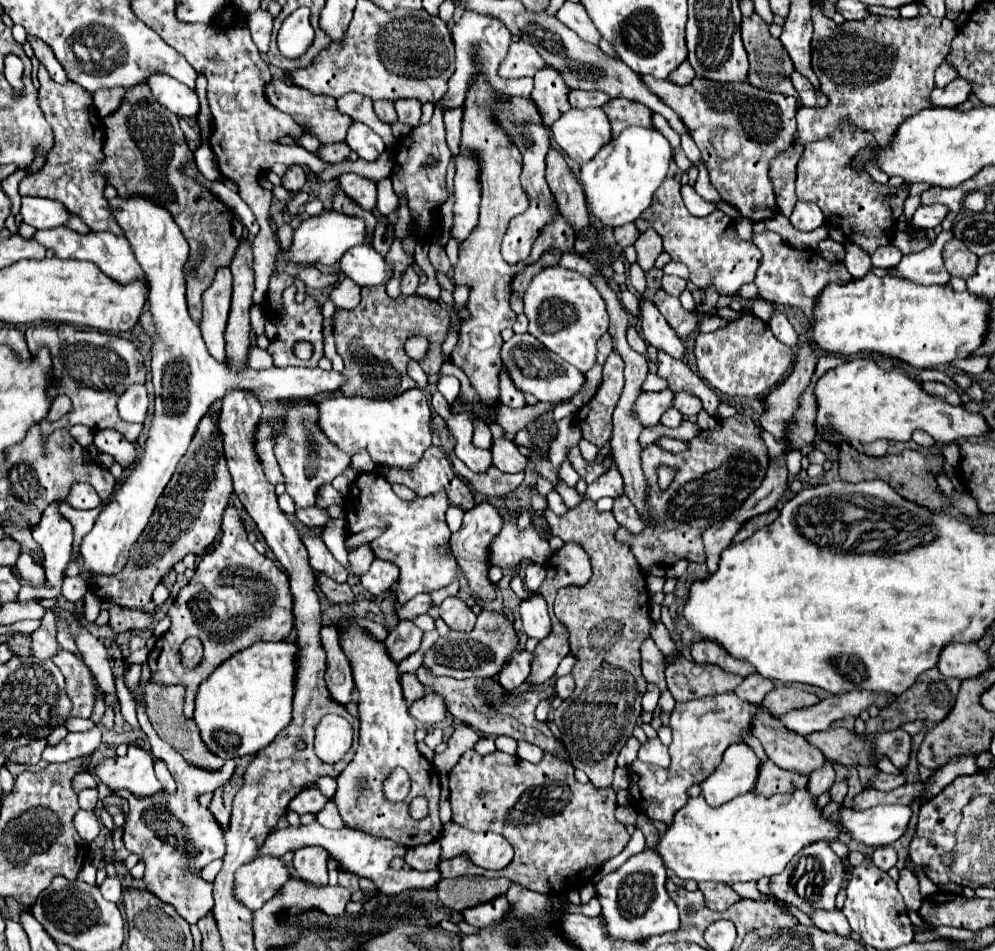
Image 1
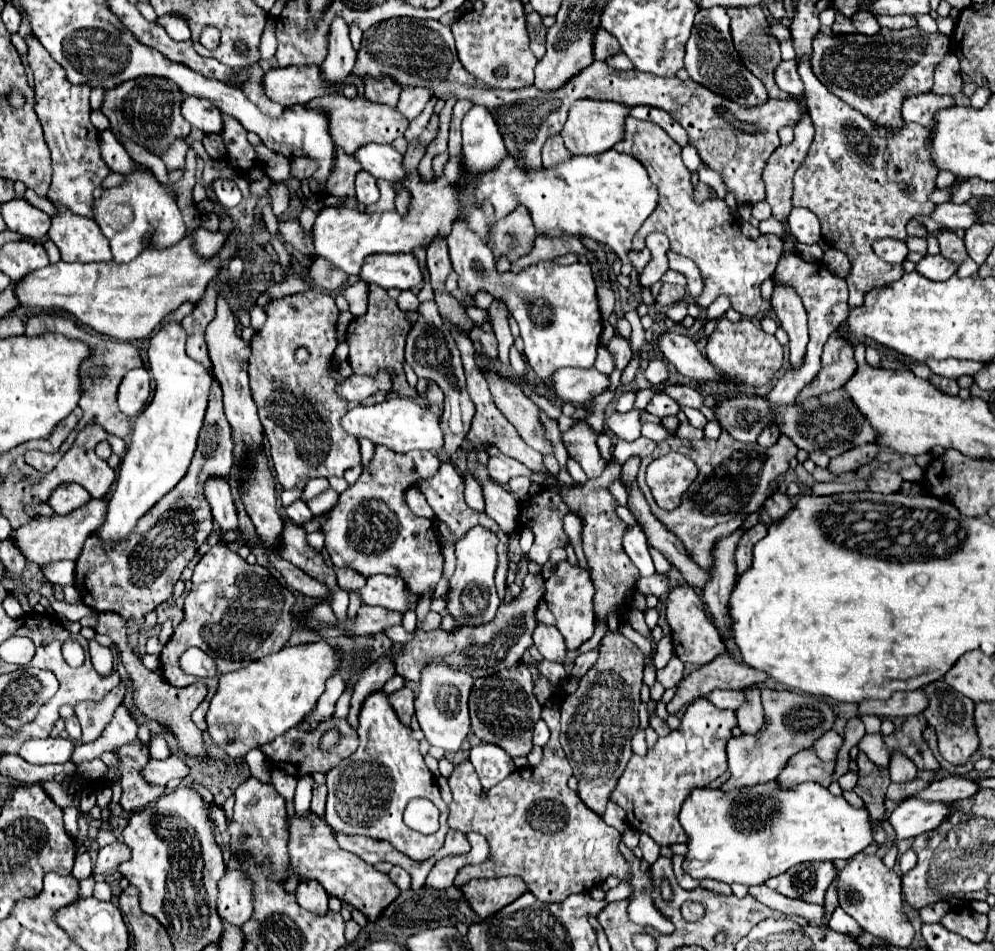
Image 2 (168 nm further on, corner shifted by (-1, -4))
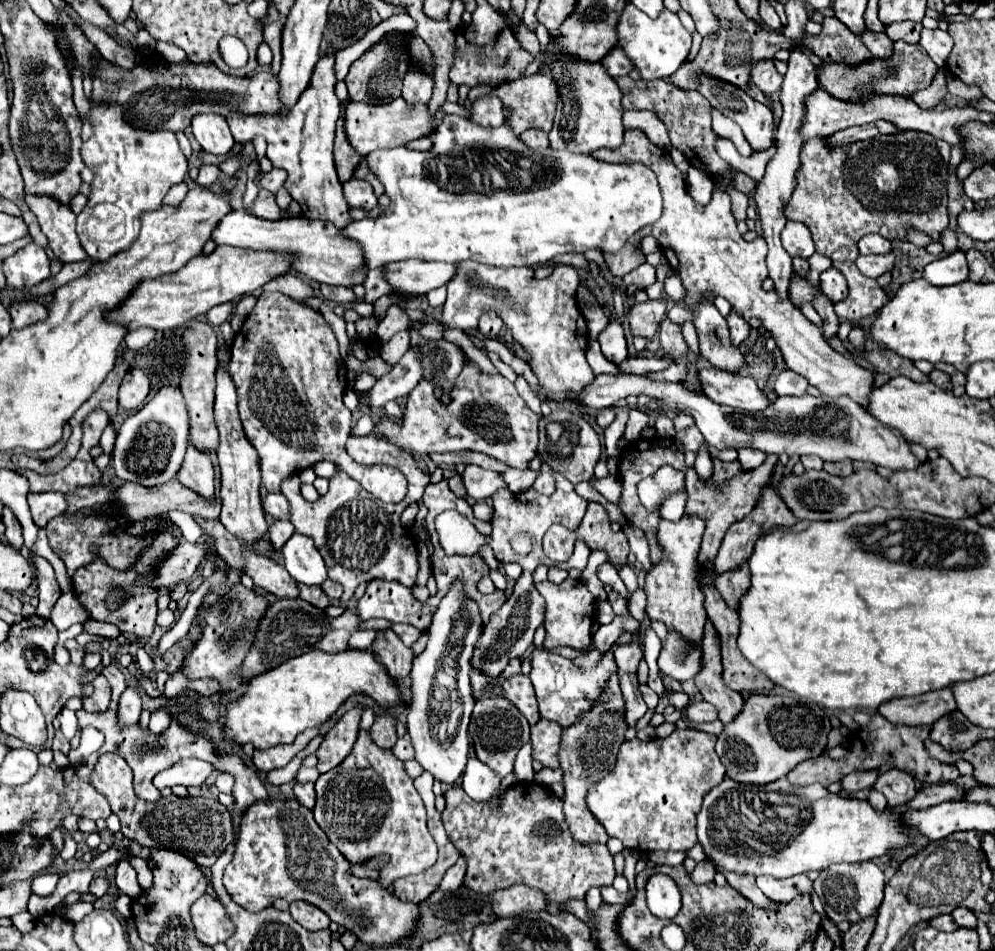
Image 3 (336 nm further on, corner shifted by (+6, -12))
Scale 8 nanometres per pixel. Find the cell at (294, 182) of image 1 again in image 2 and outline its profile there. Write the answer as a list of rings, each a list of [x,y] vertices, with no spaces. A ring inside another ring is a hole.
[[[272,183],[268,187],[268,195],[272,199],[274,215],[280,217],[288,209],[288,203],[290,203],[290,191],[288,191],[288,187],[284,183]]]

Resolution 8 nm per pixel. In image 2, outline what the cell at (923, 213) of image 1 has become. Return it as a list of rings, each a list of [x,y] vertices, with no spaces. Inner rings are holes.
[[[944,203],[938,205],[936,211],[930,215],[934,221],[940,221],[946,225],[946,229],[952,227],[962,227],[962,229],[970,229],[970,225],[978,223],[978,211],[970,205],[956,205],[956,203]]]

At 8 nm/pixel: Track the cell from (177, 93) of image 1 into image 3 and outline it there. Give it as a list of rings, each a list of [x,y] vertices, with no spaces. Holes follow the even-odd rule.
[[[201,113],[191,119],[191,133],[203,151],[227,155],[235,143],[225,117],[217,113]]]

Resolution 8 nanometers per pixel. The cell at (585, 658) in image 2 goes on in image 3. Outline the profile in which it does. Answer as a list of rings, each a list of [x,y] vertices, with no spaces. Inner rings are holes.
[[[615,617],[613,623],[601,625],[601,627],[597,629],[597,633],[593,635],[593,647],[595,647],[597,651],[601,651],[601,653],[603,653],[603,651],[609,651],[609,647],[615,643],[615,639],[621,635],[623,629],[637,631],[637,629],[639,629],[639,623],[637,623],[633,617],[629,617],[627,621],[623,621],[623,617]]]

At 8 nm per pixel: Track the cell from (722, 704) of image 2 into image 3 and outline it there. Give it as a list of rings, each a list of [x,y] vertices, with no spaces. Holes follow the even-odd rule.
[[[697,701],[697,703],[691,703],[687,709],[685,709],[685,715],[695,721],[695,723],[703,723],[703,721],[715,721],[717,719],[717,709],[715,705],[707,703],[707,701]]]

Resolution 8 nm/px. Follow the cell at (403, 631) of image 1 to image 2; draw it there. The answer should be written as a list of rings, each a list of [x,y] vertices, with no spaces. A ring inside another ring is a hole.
[[[386,655],[382,659],[378,659],[376,663],[372,663],[358,679],[358,683],[354,685],[352,689],[352,701],[350,701],[350,713],[346,717],[346,721],[356,729],[358,727],[358,713],[362,709],[362,703],[364,699],[370,695],[370,693],[376,693],[384,687],[384,683],[394,677],[396,671],[394,671],[394,663],[392,663],[392,655]]]

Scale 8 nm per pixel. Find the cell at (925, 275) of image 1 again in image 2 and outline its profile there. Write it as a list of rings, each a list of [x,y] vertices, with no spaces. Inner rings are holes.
[[[926,255],[922,261],[916,263],[916,271],[920,275],[924,275],[926,279],[932,279],[932,281],[946,281],[946,279],[950,279],[956,273],[958,267],[960,265],[954,265],[952,261],[946,261],[942,255],[934,255],[934,257]]]

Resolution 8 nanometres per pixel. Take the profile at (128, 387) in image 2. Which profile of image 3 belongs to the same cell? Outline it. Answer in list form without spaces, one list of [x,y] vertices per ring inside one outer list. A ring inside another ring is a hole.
[[[129,369],[119,387],[119,405],[127,411],[137,411],[143,407],[149,393],[149,379],[141,369]]]

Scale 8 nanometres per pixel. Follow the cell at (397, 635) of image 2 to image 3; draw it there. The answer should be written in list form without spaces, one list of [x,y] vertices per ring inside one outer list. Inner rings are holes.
[[[363,629],[363,631],[356,631],[351,634],[349,645],[355,647],[355,649],[369,649],[375,637],[377,637],[377,629]]]

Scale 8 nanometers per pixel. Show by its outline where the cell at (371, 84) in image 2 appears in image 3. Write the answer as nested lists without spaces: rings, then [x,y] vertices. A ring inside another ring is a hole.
[[[401,31],[385,33],[383,39],[373,45],[369,51],[365,51],[349,69],[349,75],[345,77],[349,99],[351,101],[365,101],[365,103],[389,103],[401,95],[401,81],[407,73],[407,51],[403,43]]]

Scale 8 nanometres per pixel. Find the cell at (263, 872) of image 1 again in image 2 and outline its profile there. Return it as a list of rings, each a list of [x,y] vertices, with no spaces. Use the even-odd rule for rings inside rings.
[[[230,871],[218,881],[216,909],[222,921],[236,927],[252,917],[252,885],[240,871]]]

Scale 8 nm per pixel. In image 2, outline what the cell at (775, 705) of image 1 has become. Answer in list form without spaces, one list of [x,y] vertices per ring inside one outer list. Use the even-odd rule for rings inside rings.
[[[762,689],[762,707],[764,707],[764,727],[762,733],[740,737],[730,737],[728,741],[728,763],[730,763],[730,779],[722,785],[722,789],[736,789],[748,787],[758,783],[768,783],[778,777],[778,773],[788,765],[790,757],[798,751],[810,749],[816,739],[820,739],[826,731],[834,725],[834,711],[832,707],[814,697],[794,691],[776,691],[776,689]]]

